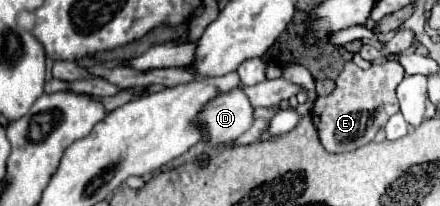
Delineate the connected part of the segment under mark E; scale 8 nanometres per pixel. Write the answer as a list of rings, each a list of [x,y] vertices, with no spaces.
[[[395,59],[373,61],[369,69],[361,69],[353,61],[345,63],[343,71],[335,79],[333,93],[319,97],[313,105],[311,115],[319,131],[321,145],[329,153],[343,153],[371,143],[375,133],[381,127],[385,127],[391,115],[399,111],[395,89],[403,81],[403,77],[405,77],[405,69]]]

